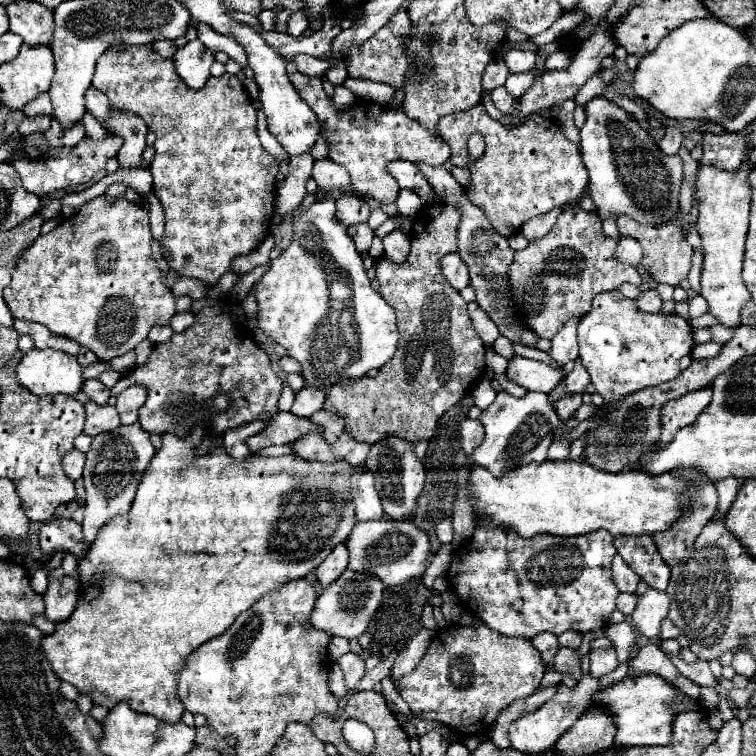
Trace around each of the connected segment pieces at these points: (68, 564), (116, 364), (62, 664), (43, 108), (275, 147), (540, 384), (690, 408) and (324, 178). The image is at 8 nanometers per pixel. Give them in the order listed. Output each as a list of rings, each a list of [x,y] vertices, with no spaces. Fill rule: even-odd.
[[[64,551],[64,557],[62,557],[62,569],[66,575],[76,575],[76,569],[78,569],[78,557]]]
[[[134,350],[122,355],[122,357],[116,357],[116,359],[110,359],[106,361],[104,365],[108,365],[112,371],[118,371],[118,373],[126,373],[130,371],[134,365],[136,365],[136,353]]]
[[[198,423],[186,437],[176,437],[170,433],[162,435],[162,447],[156,451],[154,459],[150,461],[148,469],[144,471],[144,477],[138,485],[132,509],[128,511],[128,515],[116,517],[116,521],[108,521],[108,525],[104,525],[104,529],[100,529],[96,541],[88,549],[86,557],[80,559],[80,585],[88,585],[96,573],[104,571],[102,597],[94,599],[94,601],[80,599],[72,617],[68,621],[56,625],[56,631],[52,635],[44,637],[44,653],[54,667],[54,673],[62,681],[72,683],[80,693],[88,695],[94,703],[104,705],[106,709],[112,709],[112,705],[126,701],[136,713],[148,713],[148,715],[154,715],[162,721],[178,723],[184,713],[184,705],[177,695],[178,675],[184,665],[184,659],[194,649],[198,649],[202,643],[210,641],[212,637],[222,635],[236,621],[236,617],[242,611],[250,609],[264,595],[278,591],[282,585],[290,583],[292,579],[302,579],[310,571],[314,571],[324,561],[324,557],[330,553],[330,549],[334,545],[344,543],[348,539],[348,533],[356,525],[356,515],[354,515],[352,499],[350,499],[350,485],[346,483],[346,469],[354,469],[352,465],[348,465],[344,461],[336,461],[336,463],[304,461],[296,455],[282,455],[282,457],[248,455],[244,459],[234,459],[234,457],[228,457],[228,453],[224,451],[222,435],[212,435],[210,437],[212,445],[208,447],[208,451],[204,455],[200,455],[198,447],[210,435],[210,427],[206,427],[206,425],[210,425],[210,423]]]
[[[44,91],[34,101],[30,101],[28,105],[24,105],[24,113],[26,115],[36,115],[36,113],[48,113],[48,115],[52,115],[54,109],[52,109],[52,103],[50,103],[48,93]]]
[[[258,111],[258,137],[260,137],[260,143],[262,147],[276,159],[282,159],[282,161],[288,161],[290,155],[280,147],[280,143],[276,141],[276,137],[268,131],[268,121],[266,121],[266,115],[264,111]]]
[[[514,355],[508,361],[508,371],[506,377],[528,389],[528,391],[540,391],[540,393],[550,393],[564,377],[564,373],[560,369],[552,369],[546,363],[534,361],[534,359],[526,359],[520,355]]]
[[[702,389],[702,391],[696,391],[696,393],[688,393],[688,395],[684,395],[676,401],[668,401],[668,405],[664,405],[660,445],[662,447],[668,445],[682,425],[694,423],[696,417],[708,407],[710,399],[712,399],[712,391]]]
[[[322,159],[314,161],[312,169],[312,179],[318,183],[318,191],[334,191],[342,189],[348,191],[350,187],[350,175],[344,169],[344,165],[332,161],[332,159]]]

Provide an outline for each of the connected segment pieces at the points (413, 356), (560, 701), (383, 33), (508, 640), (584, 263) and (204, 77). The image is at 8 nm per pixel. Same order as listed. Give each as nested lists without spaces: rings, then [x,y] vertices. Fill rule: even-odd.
[[[434,201],[424,205],[412,225],[412,249],[408,259],[404,263],[394,263],[394,261],[388,261],[386,257],[380,257],[374,261],[374,273],[380,285],[380,295],[396,311],[396,325],[400,333],[396,353],[390,361],[386,361],[386,365],[378,369],[376,377],[360,377],[360,379],[340,377],[328,389],[326,403],[324,403],[326,411],[346,417],[348,421],[346,431],[350,431],[360,441],[376,443],[386,435],[404,437],[412,443],[430,439],[434,435],[440,415],[450,407],[454,407],[464,395],[468,395],[472,387],[478,383],[478,379],[484,375],[486,349],[468,317],[466,301],[440,273],[440,259],[448,253],[458,251],[460,217],[462,217],[460,209],[444,201]]]
[[[584,675],[576,687],[566,687],[564,683],[560,683],[556,687],[556,693],[550,701],[546,701],[542,707],[538,707],[536,711],[524,713],[520,719],[516,719],[510,729],[508,729],[508,737],[512,741],[512,749],[528,753],[528,755],[536,755],[548,747],[552,747],[566,729],[570,729],[570,725],[574,725],[578,721],[578,717],[588,709],[592,697],[598,693],[598,679],[592,675]]]
[[[400,7],[390,21],[378,31],[374,33],[368,41],[364,41],[362,45],[350,45],[344,49],[344,63],[348,65],[348,77],[358,77],[358,79],[368,79],[368,81],[382,81],[388,83],[396,89],[402,89],[404,81],[406,81],[406,73],[412,65],[412,61],[408,59],[408,53],[404,51],[404,35],[410,33],[410,19],[404,7]]]
[[[480,623],[478,627],[450,625],[434,635],[418,667],[400,681],[400,695],[410,705],[414,715],[422,719],[434,719],[442,725],[448,725],[452,731],[466,735],[480,733],[482,729],[490,727],[504,707],[508,707],[516,699],[532,695],[540,685],[542,675],[544,661],[530,643],[530,639],[506,637],[502,633],[488,629],[484,623]]]
[[[574,205],[544,237],[532,239],[524,251],[516,251],[508,271],[514,301],[518,309],[522,305],[528,325],[542,339],[552,339],[570,317],[586,315],[598,293],[618,289],[622,283],[640,285],[640,273],[616,259],[616,245],[616,239],[604,235],[596,213],[586,213],[580,205]]]
[[[200,39],[188,41],[184,47],[180,47],[174,53],[176,61],[176,71],[180,79],[192,89],[200,89],[206,85],[210,77],[210,67],[214,63],[214,53],[204,47]]]

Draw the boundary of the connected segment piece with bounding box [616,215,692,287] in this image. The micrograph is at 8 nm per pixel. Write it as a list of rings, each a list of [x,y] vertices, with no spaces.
[[[618,217],[616,219],[618,231],[624,237],[636,237],[644,249],[644,257],[642,257],[642,265],[648,273],[652,273],[652,277],[658,283],[668,283],[672,287],[676,287],[682,279],[686,279],[690,267],[692,267],[692,247],[686,243],[684,237],[684,229],[676,223],[676,221],[668,221],[662,225],[642,225],[632,217]]]

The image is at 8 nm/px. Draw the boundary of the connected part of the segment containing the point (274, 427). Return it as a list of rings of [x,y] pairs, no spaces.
[[[278,413],[274,421],[258,435],[252,435],[246,443],[252,453],[270,447],[270,445],[282,445],[282,443],[294,443],[300,437],[304,437],[310,431],[316,431],[316,423],[304,417],[296,417],[292,413]]]

